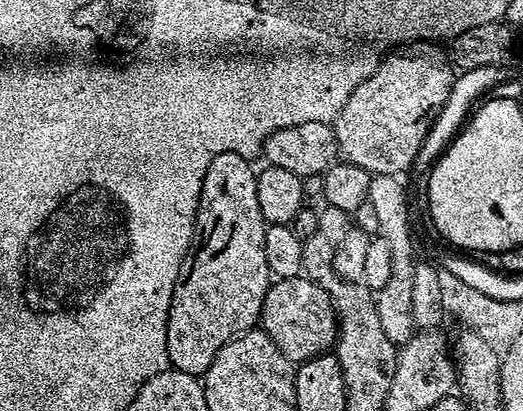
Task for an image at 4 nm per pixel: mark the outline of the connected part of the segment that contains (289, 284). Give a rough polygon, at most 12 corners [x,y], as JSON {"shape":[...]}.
{"shape":[[307,277],[279,278],[260,329],[300,364],[334,349],[333,301]]}

